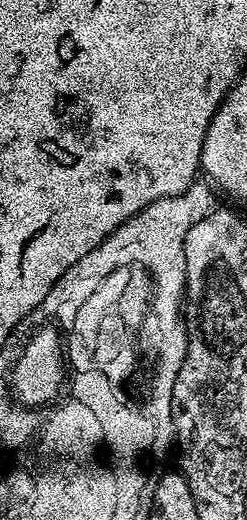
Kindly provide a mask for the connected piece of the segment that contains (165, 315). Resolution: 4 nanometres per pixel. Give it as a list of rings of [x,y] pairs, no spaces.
[[[195,179],[179,195],[152,201],[146,209],[139,211],[105,240],[109,245],[125,245],[125,241],[117,241],[117,237],[129,237],[129,257],[147,259],[148,265],[152,269],[157,269],[151,290],[152,304],[157,307],[157,317],[149,321],[149,329],[153,329],[157,321],[165,321],[165,337],[173,341],[173,345],[165,345],[165,361],[155,361],[158,365],[165,365],[161,381],[169,381],[169,361],[177,357],[177,320],[183,317],[187,271],[185,236],[192,225],[199,223],[199,219],[213,212],[215,208],[213,192],[215,192],[214,186],[208,180]]]

